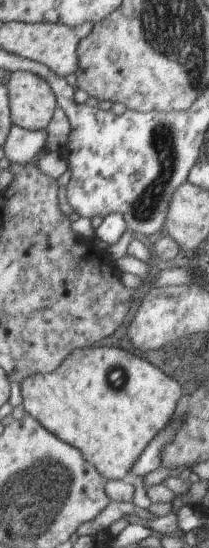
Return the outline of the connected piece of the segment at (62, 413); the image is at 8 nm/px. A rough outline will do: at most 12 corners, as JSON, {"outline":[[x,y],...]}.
{"outline":[[113,345],[19,384],[25,415],[108,480],[186,386]]}

